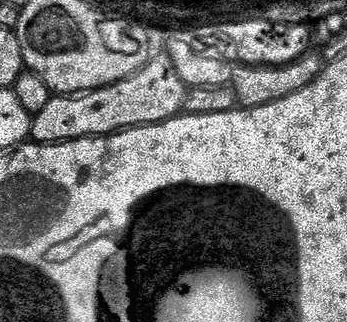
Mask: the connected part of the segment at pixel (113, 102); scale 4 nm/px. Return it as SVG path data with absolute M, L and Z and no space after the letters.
M166 55L149 56L148 61L134 75L122 79L113 85L95 89L89 93L75 95L53 95L50 103L42 107L42 111L32 114L31 140L38 145L61 145L67 141L77 141L87 137L108 137L111 133L121 133L123 129L137 129L143 125L157 125L172 117L181 116L184 108L186 86L178 79L178 71L174 71L174 63Z

